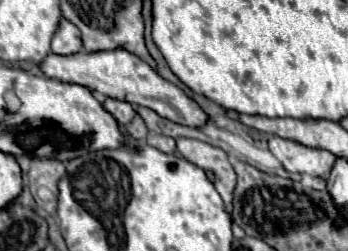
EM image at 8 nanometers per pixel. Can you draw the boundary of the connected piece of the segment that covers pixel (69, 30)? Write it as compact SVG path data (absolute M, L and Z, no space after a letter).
M62 19L54 39L52 39L52 53L58 55L74 55L82 51L82 37L80 31L66 19Z

